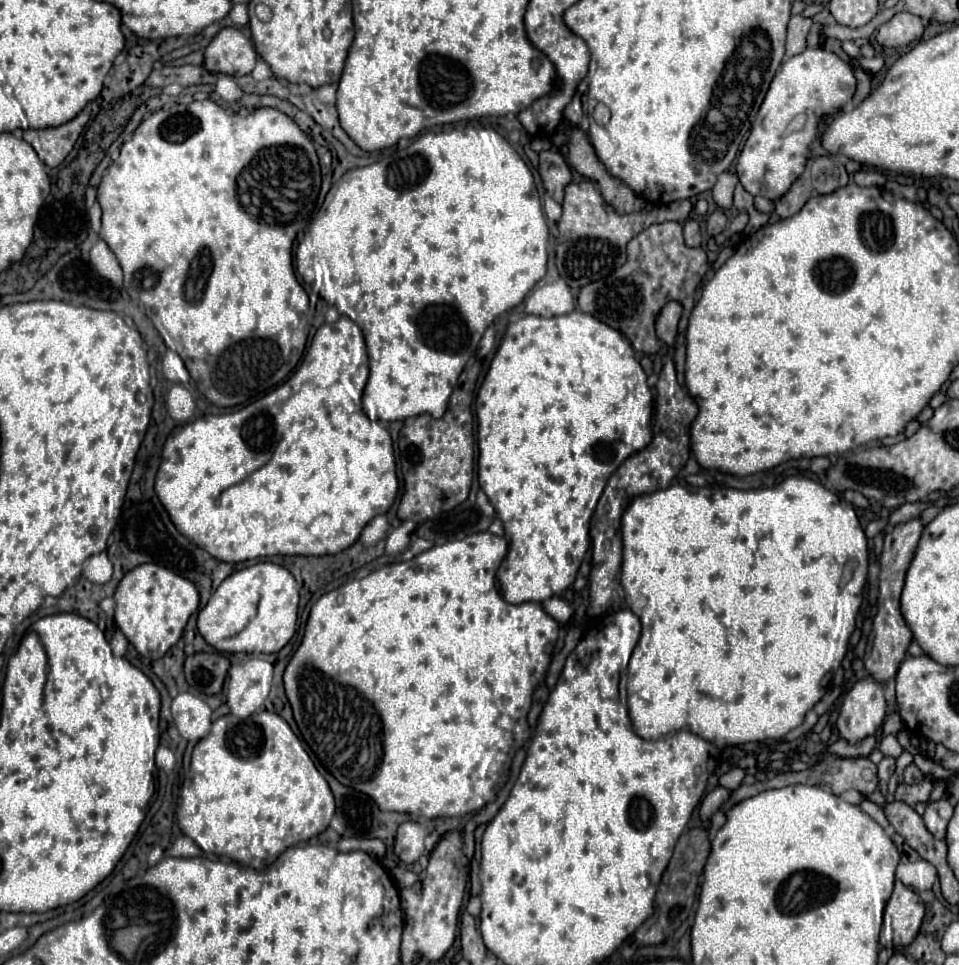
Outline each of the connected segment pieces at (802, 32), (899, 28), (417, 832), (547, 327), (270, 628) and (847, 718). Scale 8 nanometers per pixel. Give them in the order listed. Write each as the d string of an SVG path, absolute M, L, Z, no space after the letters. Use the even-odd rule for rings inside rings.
M802 14L792 16L788 24L788 42L786 42L786 56L800 54L806 48L806 34L808 34L808 18Z
M900 12L890 22L882 24L876 34L876 42L886 48L900 48L920 40L924 34L924 26L920 16Z
M418 822L400 824L396 842L394 842L394 854L404 864L414 864L424 852L424 836L426 834L428 834L428 828Z
M574 310L564 316L542 318L526 314L524 318L512 322L504 334L504 340L490 364L490 370L478 390L476 396L476 416L478 416L478 482L484 494L488 496L490 504L496 510L496 516L502 520L504 534L508 540L508 556L498 568L498 584L500 592L506 602L522 604L522 602L544 602L554 594L564 592L574 580L580 570L582 558L590 548L590 518L594 508L604 492L604 486L610 474L634 452L646 448L652 440L652 392L646 384L646 374L640 362L634 358L634 350L630 342L614 328L598 322L594 316Z
M260 562L230 574L198 612L198 632L218 652L264 652L282 650L296 632L300 588L294 576L280 564Z
M864 676L852 686L842 702L840 716L836 720L838 734L850 744L858 744L882 726L884 714L886 700L882 684L872 676Z

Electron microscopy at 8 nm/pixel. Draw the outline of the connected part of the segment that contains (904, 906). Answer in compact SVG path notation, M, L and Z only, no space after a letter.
M896 880L892 898L886 904L880 932L880 945L885 948L908 946L922 924L924 904L920 896Z

